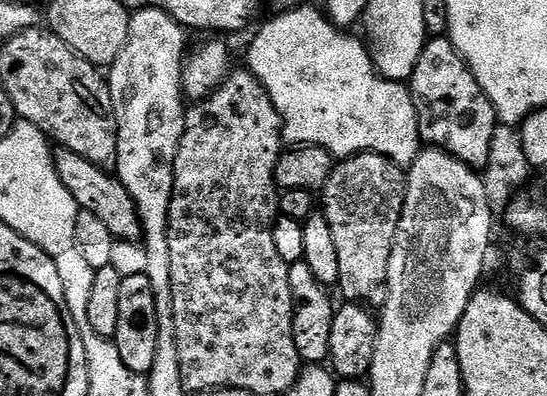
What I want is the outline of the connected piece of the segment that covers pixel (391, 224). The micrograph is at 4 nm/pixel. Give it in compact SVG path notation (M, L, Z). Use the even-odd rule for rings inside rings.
M364 151L335 162L320 192L320 211L326 216L336 241L340 277L336 284L347 303L361 303L371 309L386 305L388 261L396 241L396 229L406 200L407 172L386 155Z

